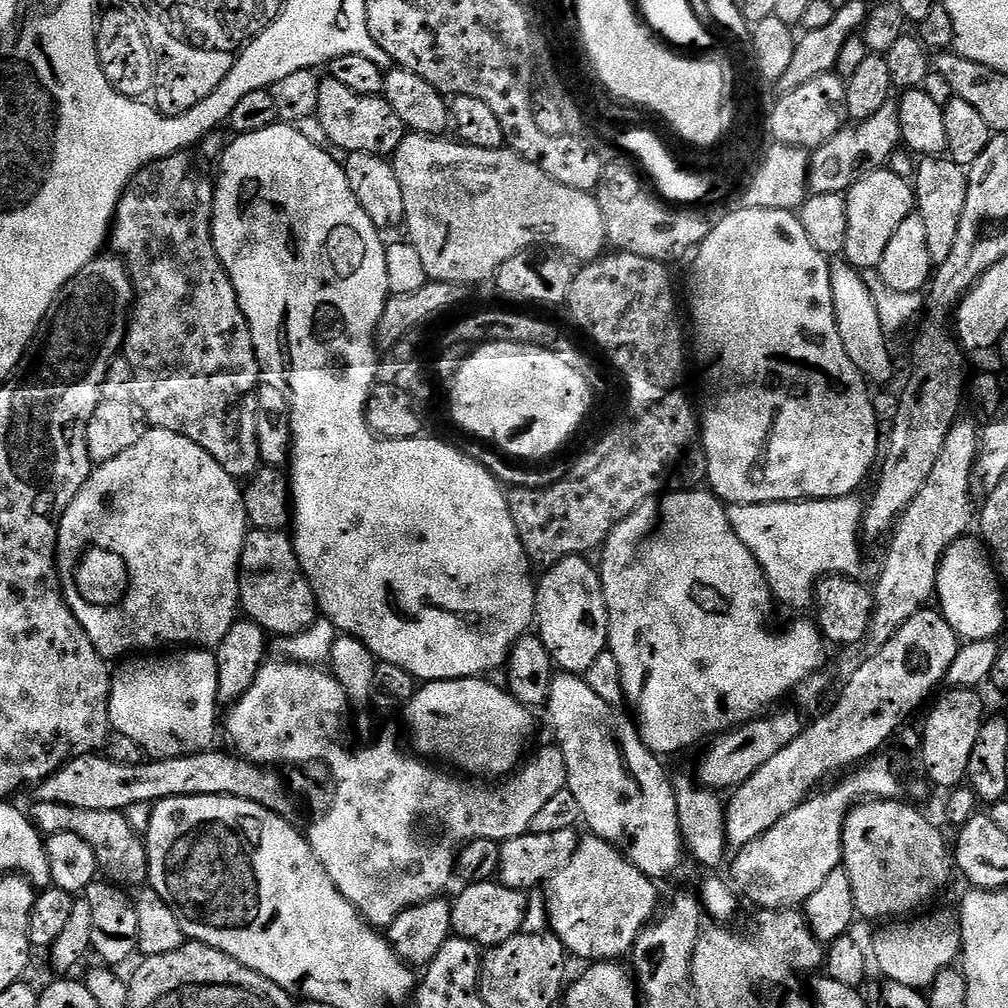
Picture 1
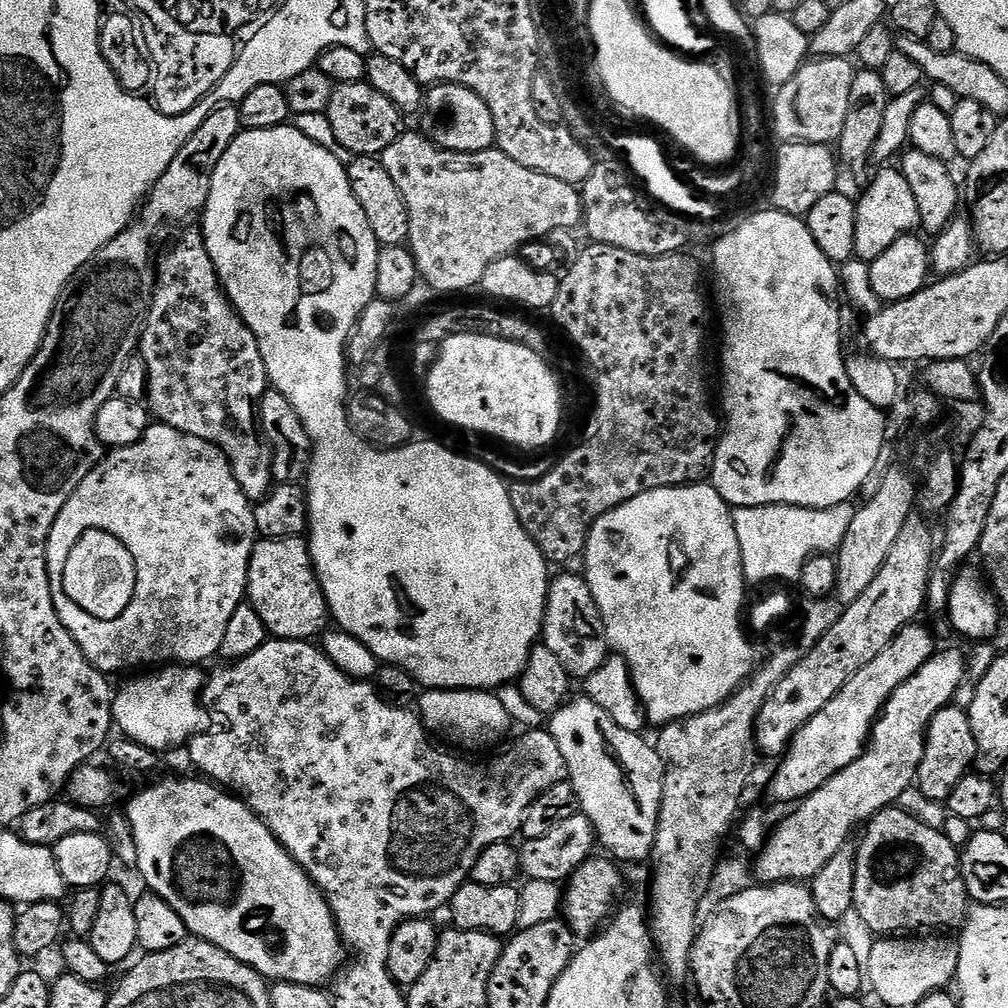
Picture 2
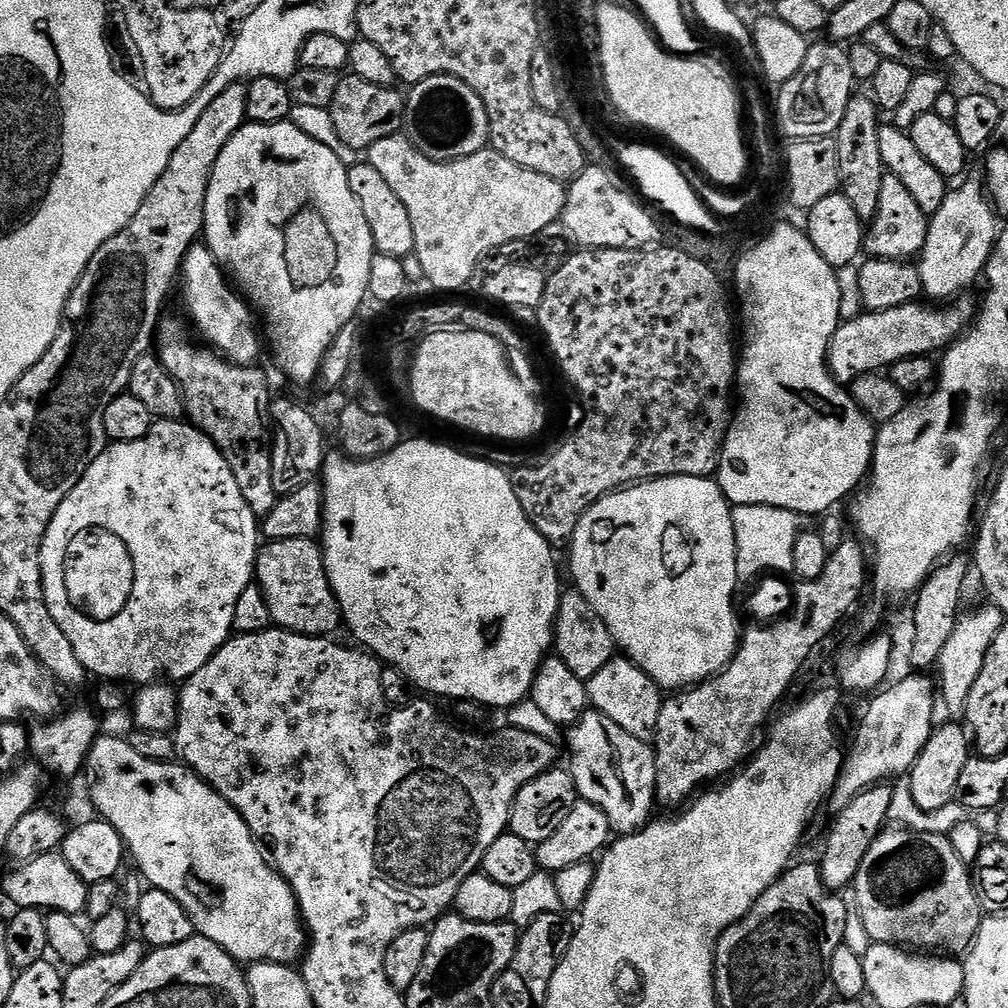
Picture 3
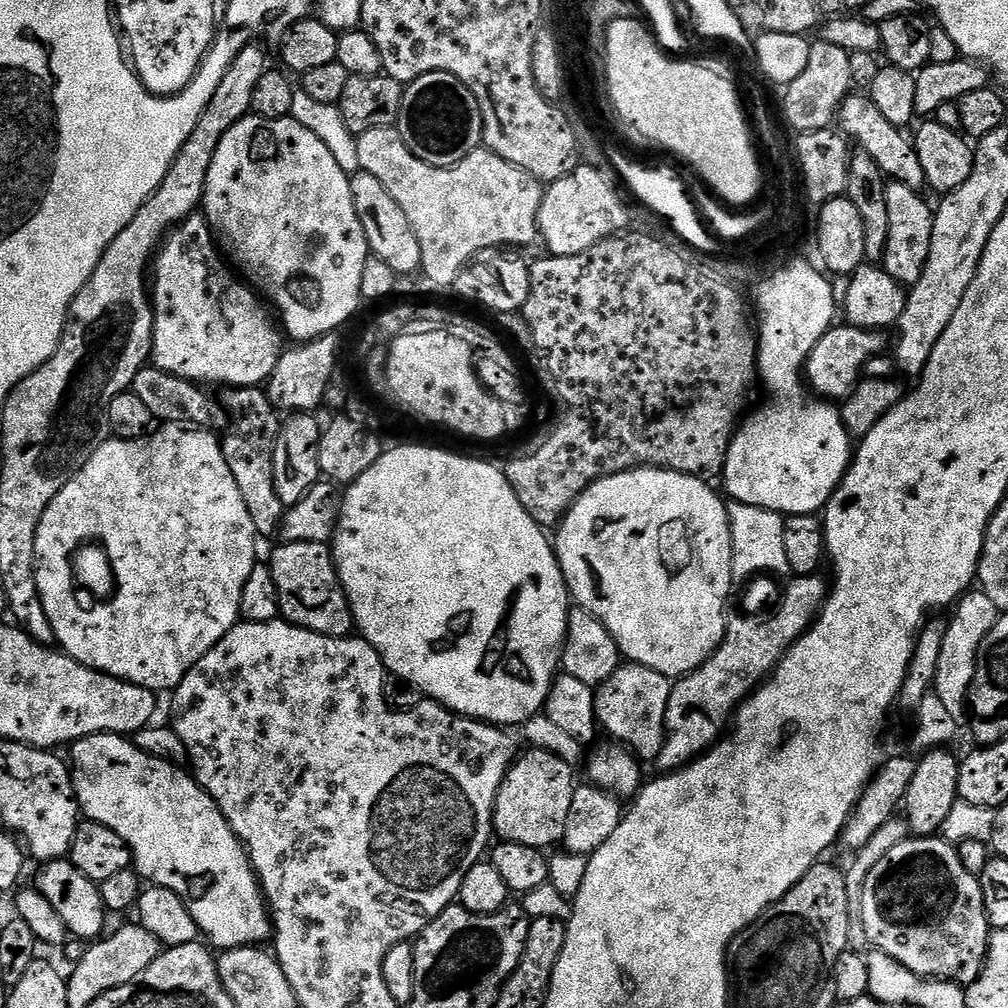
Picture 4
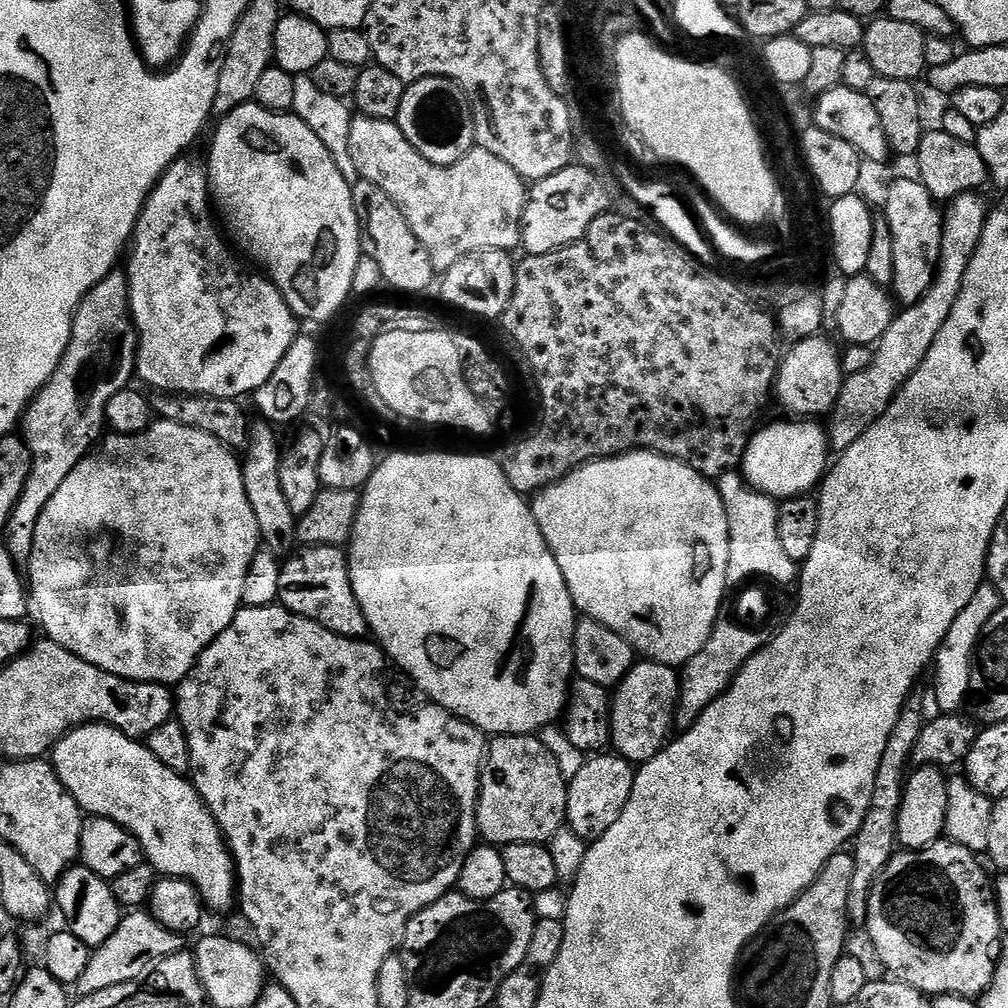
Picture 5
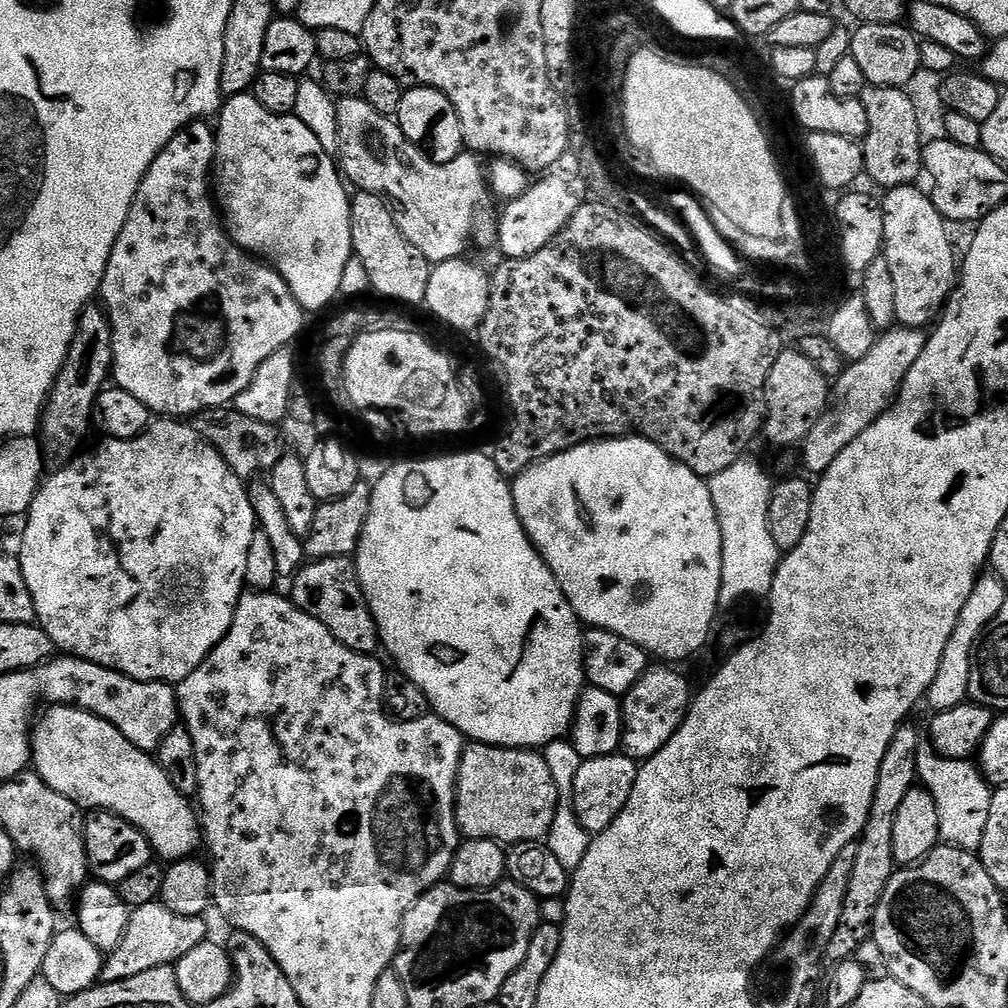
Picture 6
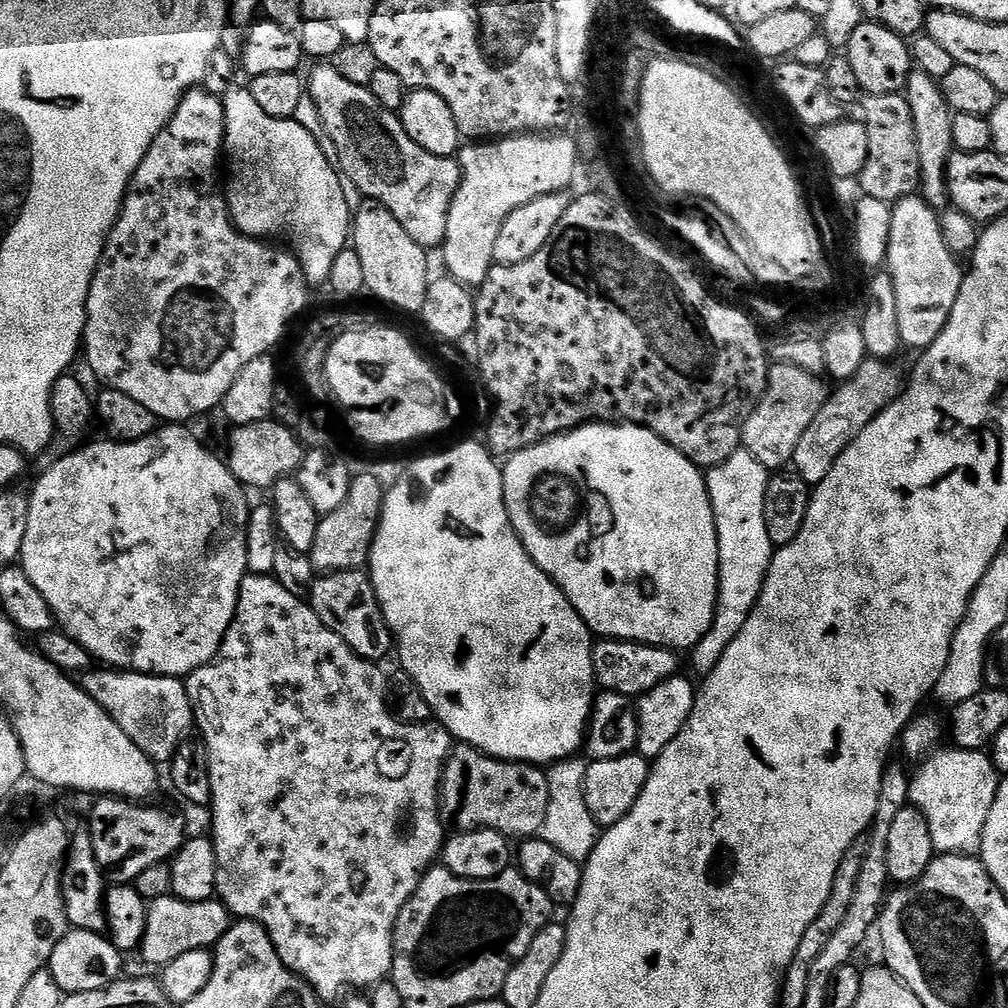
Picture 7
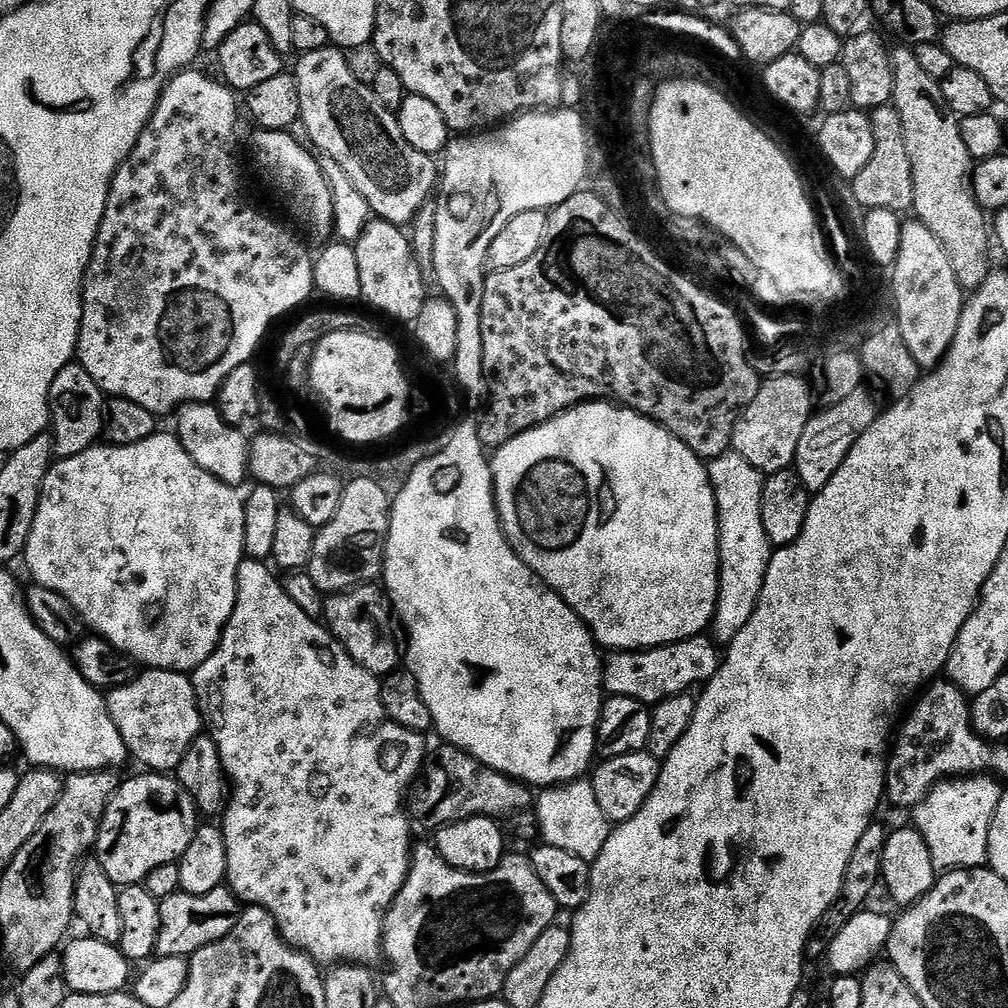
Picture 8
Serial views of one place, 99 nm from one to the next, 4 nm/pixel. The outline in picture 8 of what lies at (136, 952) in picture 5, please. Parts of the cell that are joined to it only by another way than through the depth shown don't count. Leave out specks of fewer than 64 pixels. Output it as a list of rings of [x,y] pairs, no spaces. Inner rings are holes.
[[[226,886],[210,890],[210,894],[186,894],[176,892],[160,901],[160,929],[155,955],[190,958],[198,950],[226,938],[234,930],[242,905]]]

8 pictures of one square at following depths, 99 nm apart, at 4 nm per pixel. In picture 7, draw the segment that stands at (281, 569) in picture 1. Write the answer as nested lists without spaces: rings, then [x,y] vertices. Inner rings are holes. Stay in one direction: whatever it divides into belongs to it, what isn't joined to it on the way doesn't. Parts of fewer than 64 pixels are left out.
[[[363,571],[329,572],[317,575],[312,584],[310,603],[314,614],[330,631],[343,638],[353,652],[364,660],[381,662],[394,652],[394,637],[380,610],[380,599],[372,588],[372,581]]]

